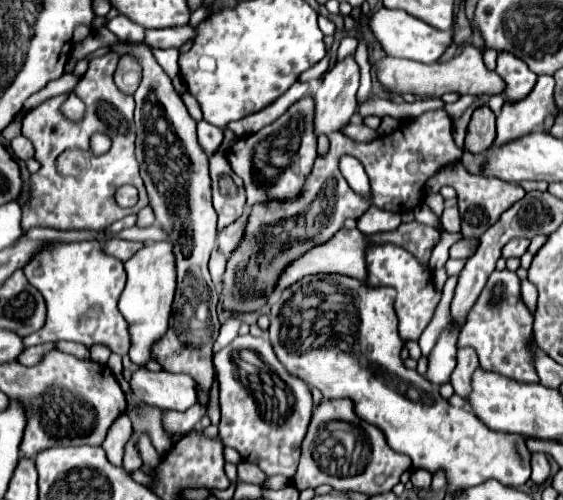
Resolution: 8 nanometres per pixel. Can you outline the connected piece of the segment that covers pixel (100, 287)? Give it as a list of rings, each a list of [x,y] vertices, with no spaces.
[[[96,240],[50,244],[40,254],[36,254],[28,266],[24,266],[24,272],[28,282],[40,290],[48,306],[46,324],[38,332],[24,338],[26,346],[70,340],[88,348],[102,344],[108,346],[114,354],[128,356],[130,332],[126,318],[116,306],[126,286],[124,264],[114,256],[102,254]]]

